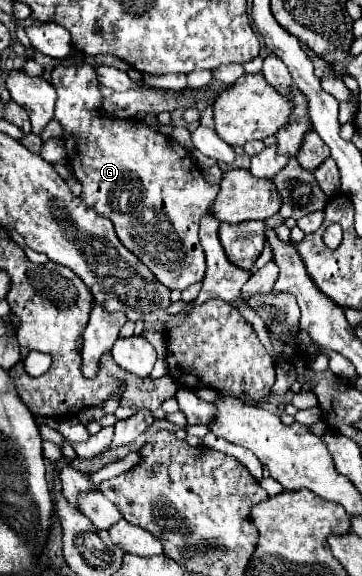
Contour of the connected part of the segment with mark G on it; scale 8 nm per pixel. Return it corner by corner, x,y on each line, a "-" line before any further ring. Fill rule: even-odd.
55,66
51,84
57,90
55,120
63,128
67,162
83,184
81,200
107,216
121,244
133,252
169,290
185,290
205,276
205,254
199,244
199,220
211,208
219,186
205,182
191,154
173,138
135,118
123,122
101,110
101,90
93,66

